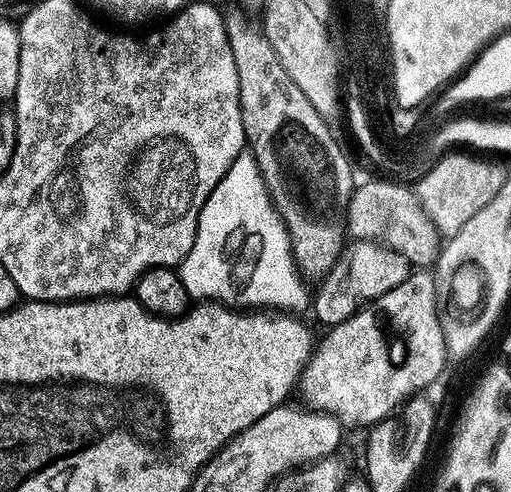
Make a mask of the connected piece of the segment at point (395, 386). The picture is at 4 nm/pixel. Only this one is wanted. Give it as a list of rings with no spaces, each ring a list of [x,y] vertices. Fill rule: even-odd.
[[[430,272],[411,273],[409,278],[396,284],[396,288],[384,292],[369,304],[363,305],[356,313],[351,314],[348,320],[329,327],[325,333],[326,335],[315,345],[310,359],[306,361],[306,367],[302,369],[296,394],[303,398],[299,399],[309,409],[322,410],[332,415],[346,428],[350,426],[371,428],[379,423],[385,423],[388,419],[386,417],[398,405],[397,410],[437,378],[443,377],[442,369],[445,368],[446,362],[448,363],[434,275]],[[394,334],[398,334],[397,341],[406,351],[401,365],[393,363],[389,358],[391,345],[395,341]]]

